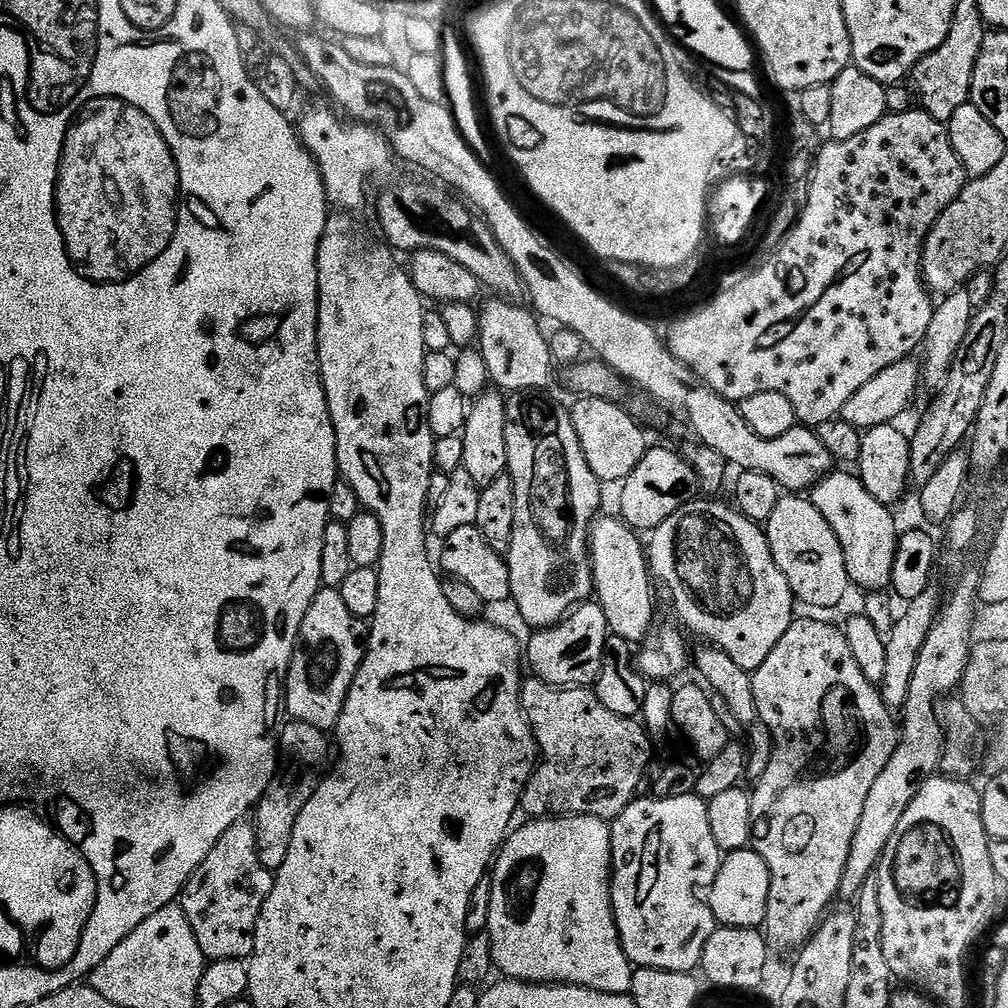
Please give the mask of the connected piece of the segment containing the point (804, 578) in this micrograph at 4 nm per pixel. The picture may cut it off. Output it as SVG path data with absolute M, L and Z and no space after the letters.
M800 494L785 495L770 514L766 531L774 562L786 574L786 582L790 582L792 595L799 603L801 600L808 608L836 608L847 598L850 581L842 546L811 499Z

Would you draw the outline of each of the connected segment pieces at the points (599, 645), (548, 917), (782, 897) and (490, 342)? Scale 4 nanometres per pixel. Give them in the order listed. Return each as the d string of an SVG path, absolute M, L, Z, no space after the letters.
M585 602L572 609L558 624L550 628L542 628L531 633L528 644L526 640L526 664L532 667L531 675L552 688L588 688L595 685L602 670L604 647L610 635L606 614L599 603Z
M571 814L524 823L505 839L490 869L493 889L486 934L501 977L529 984L577 984L619 996L631 993L634 965L624 952L612 909L611 827L596 816Z
M793 619L790 630L782 634L782 638L770 650L770 658L758 666L756 672L751 673L752 685L754 686L754 702L758 706L760 720L772 735L772 757L766 766L766 770L755 781L751 789L752 797L752 842L751 849L766 862L770 870L770 898L766 902L766 918L762 925L764 937L768 940L769 949L773 953L789 952L795 953L807 940L812 937L813 932L820 926L826 913L833 907L832 899L837 899L842 882L842 874L846 870L846 862L850 858L850 846L854 842L854 834L858 830L858 822L862 822L862 806L866 806L866 798L870 794L870 786L874 786L878 774L886 770L886 762L890 762L890 754L894 754L896 744L894 737L898 732L898 724L892 721L893 709L887 708L880 696L877 685L867 680L866 676L854 662L854 654L850 654L850 646L846 642L843 631L824 620L800 620Z
M503 298L488 299L492 300L486 301L484 309L481 307L478 312L478 351L482 358L486 358L489 381L505 393L528 392L531 388L546 387L552 380L554 361L550 354L548 336L540 329L541 321L527 307L520 308L524 306L519 303Z

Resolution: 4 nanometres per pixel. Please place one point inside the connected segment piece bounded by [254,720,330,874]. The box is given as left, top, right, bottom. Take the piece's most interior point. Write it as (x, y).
(304, 749)

